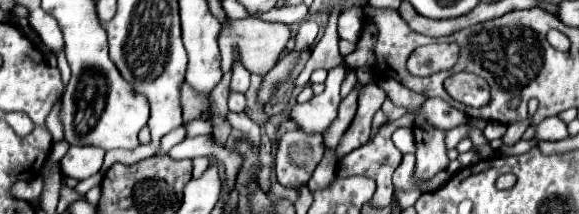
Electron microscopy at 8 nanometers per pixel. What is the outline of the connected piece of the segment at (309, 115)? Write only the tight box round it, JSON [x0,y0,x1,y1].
[291,67,345,133]

